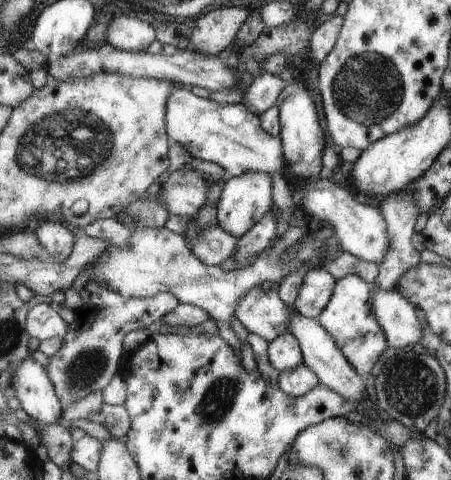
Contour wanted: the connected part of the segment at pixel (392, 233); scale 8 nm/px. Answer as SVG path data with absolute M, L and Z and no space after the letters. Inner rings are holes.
M395 191L392 195L387 195L386 199L382 200L382 205L379 205L378 208L383 218L386 219L386 233L389 235L390 245L387 247L382 261L377 265L378 273L371 284L378 289L387 290L397 285L398 278L419 262L419 253L413 249L409 238L413 234L413 224L420 212L412 196L403 191L400 193Z

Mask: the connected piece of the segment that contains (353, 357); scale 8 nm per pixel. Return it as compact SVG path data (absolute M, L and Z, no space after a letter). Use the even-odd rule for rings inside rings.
M345 275L334 282L331 296L316 318L323 330L331 335L353 370L362 378L371 377L371 366L379 352L385 348L386 336L375 318L371 297L370 284L357 275Z

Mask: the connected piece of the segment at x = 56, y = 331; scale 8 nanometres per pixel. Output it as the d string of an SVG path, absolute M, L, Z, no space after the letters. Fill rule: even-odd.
M35 304L26 312L25 330L29 336L46 337L65 334L67 323L57 313L56 309L47 304Z

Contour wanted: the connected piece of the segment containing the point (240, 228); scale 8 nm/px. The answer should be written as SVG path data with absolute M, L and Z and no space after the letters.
M246 172L239 176L225 179L220 188L220 197L216 204L217 226L227 231L236 239L253 228L254 224L261 220L261 216L267 212L271 204L271 182L267 173Z

